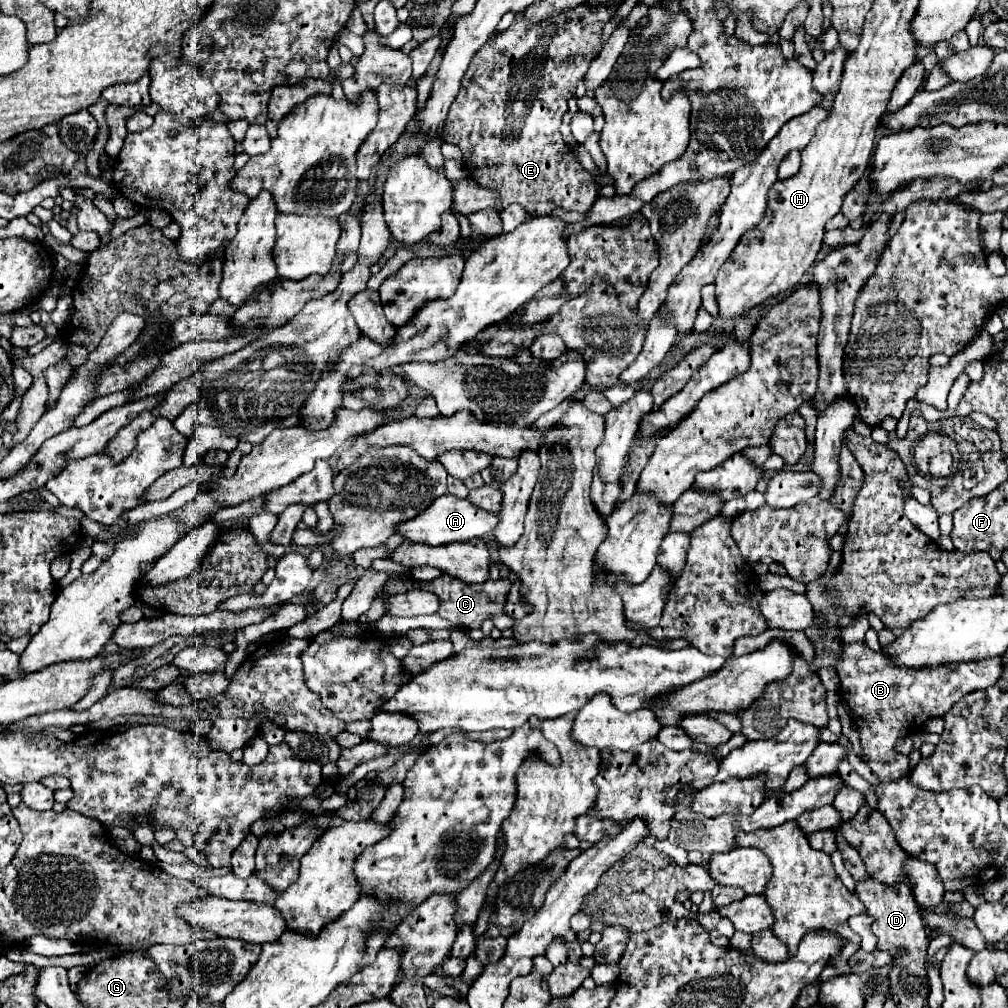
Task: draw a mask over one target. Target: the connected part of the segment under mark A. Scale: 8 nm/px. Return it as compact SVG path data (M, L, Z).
M451 494L439 496L427 510L417 514L411 520L397 524L397 534L411 544L429 544L429 546L445 546L451 542L467 542L471 538L481 538L489 534L497 526L495 514L485 514L485 510L473 506L469 500L459 500Z

